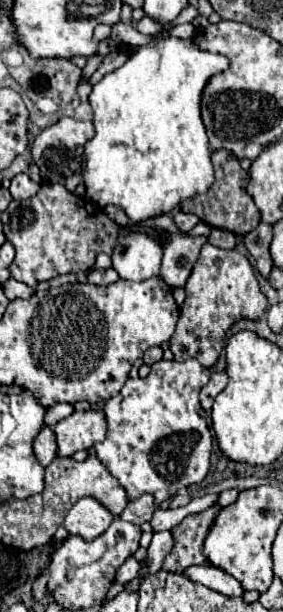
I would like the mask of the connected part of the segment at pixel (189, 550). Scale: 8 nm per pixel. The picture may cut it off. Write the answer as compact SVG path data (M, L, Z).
M210 507L202 513L188 515L180 525L172 529L174 549L164 559L164 567L162 567L164 571L182 573L190 565L206 565L206 557L202 555L202 543L218 511L220 507Z

